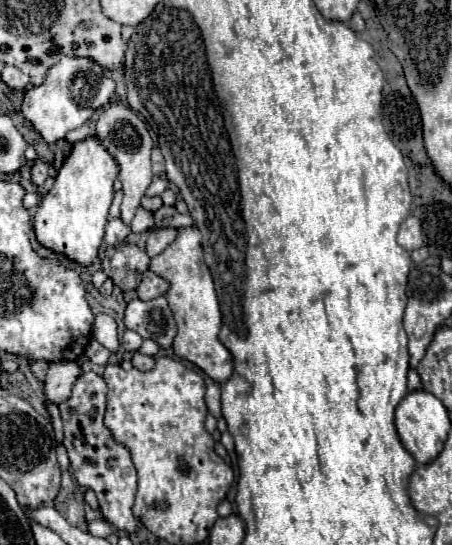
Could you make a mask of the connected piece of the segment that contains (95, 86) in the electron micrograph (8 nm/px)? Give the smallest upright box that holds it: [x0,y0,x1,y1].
[22,58,114,144]

